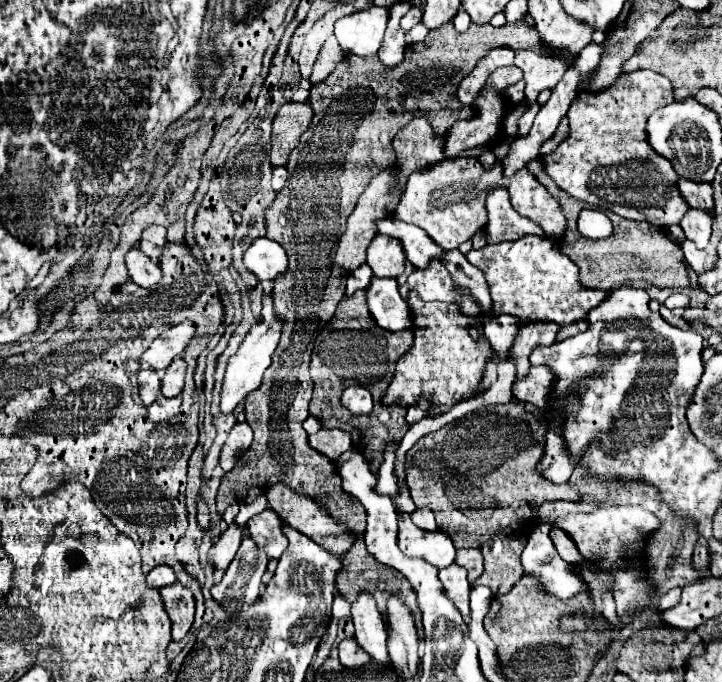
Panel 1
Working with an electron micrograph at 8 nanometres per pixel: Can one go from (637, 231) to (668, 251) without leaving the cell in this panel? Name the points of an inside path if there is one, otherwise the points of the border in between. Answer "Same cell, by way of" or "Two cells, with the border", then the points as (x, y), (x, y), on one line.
Same cell, by way of (650, 242)

